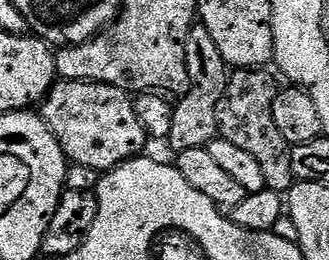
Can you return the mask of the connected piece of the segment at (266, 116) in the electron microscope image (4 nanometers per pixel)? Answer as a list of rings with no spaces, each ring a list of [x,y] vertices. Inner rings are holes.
[[[234,69],[227,76],[226,90],[216,107],[218,120],[218,137],[221,140],[248,151],[256,163],[260,163],[260,171],[264,174],[266,188],[274,193],[289,194],[295,180],[292,175],[292,146],[286,142],[284,135],[276,128],[272,119],[272,103],[276,99],[279,86],[274,85],[272,78],[262,69]]]

